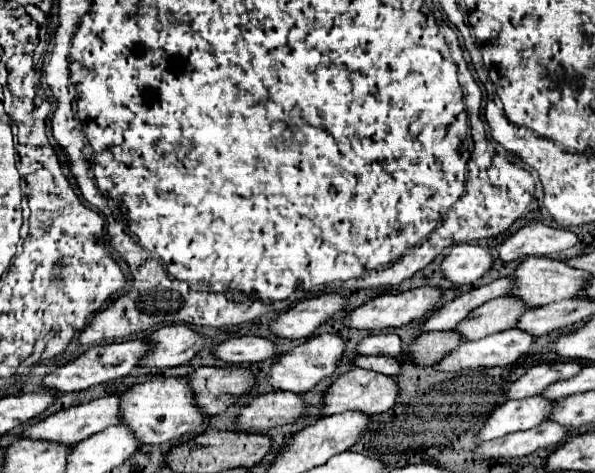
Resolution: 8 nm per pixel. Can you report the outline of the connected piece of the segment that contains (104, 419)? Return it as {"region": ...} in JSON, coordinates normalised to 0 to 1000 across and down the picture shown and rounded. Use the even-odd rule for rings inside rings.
{"region":[[[190,831],[170,844],[160,844],[153,852],[143,856],[126,856],[116,860],[109,869],[99,869],[92,877],[82,877],[79,886],[52,899],[49,907],[39,911],[39,924],[52,924],[52,928],[76,928],[76,932],[99,932],[99,937],[133,937],[187,899],[200,899],[203,894],[203,831]]]}

